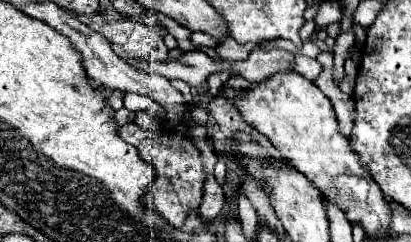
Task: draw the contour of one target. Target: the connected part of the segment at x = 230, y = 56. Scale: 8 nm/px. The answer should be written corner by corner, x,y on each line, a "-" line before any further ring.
228,37
216,48
216,51
219,56
225,60
242,61
245,60
258,45
259,44
252,42
240,45
235,42
233,38

